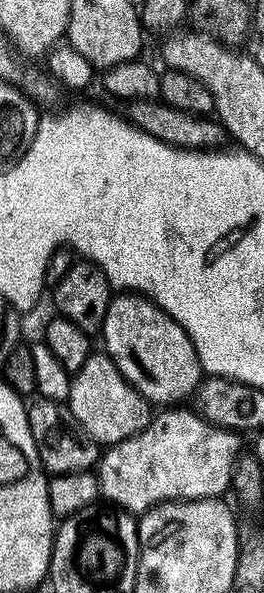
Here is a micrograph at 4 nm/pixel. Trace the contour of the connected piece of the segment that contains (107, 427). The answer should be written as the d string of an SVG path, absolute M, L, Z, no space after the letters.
M93 353L81 365L79 371L71 376L71 388L66 405L77 417L81 429L93 437L93 441L100 445L120 443L145 429L153 418L152 404L137 390L113 365L111 358L105 353Z

